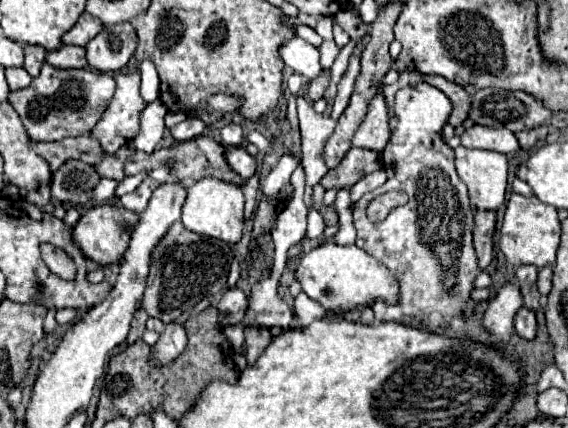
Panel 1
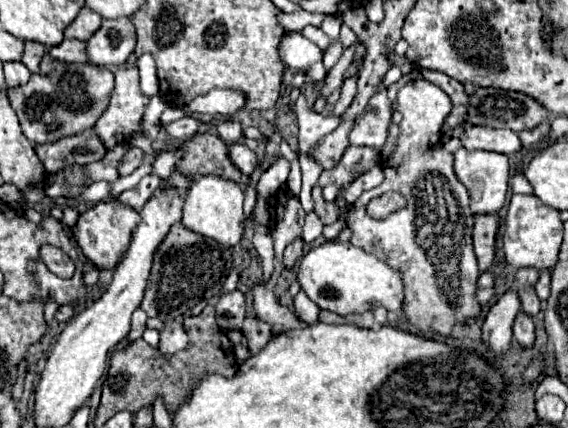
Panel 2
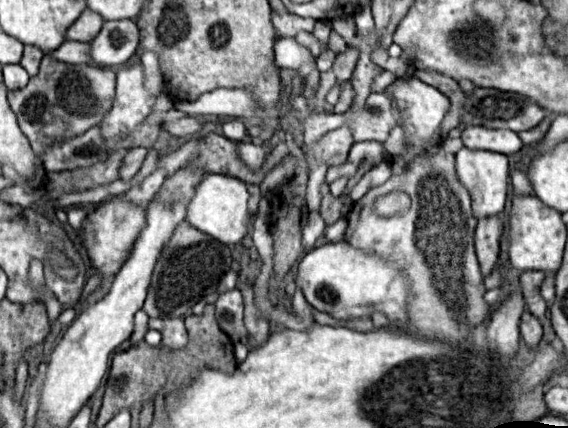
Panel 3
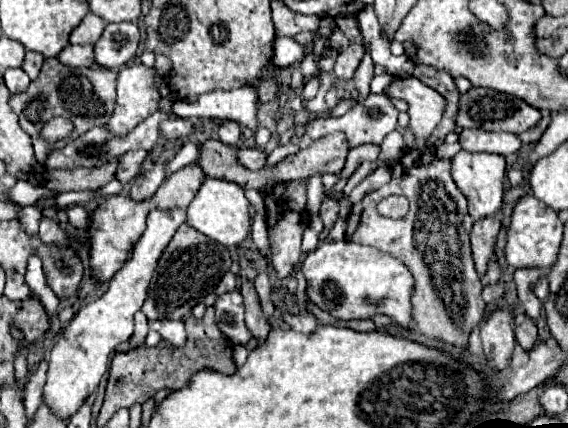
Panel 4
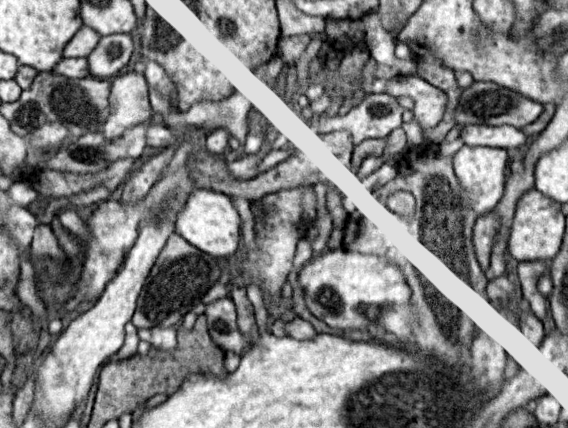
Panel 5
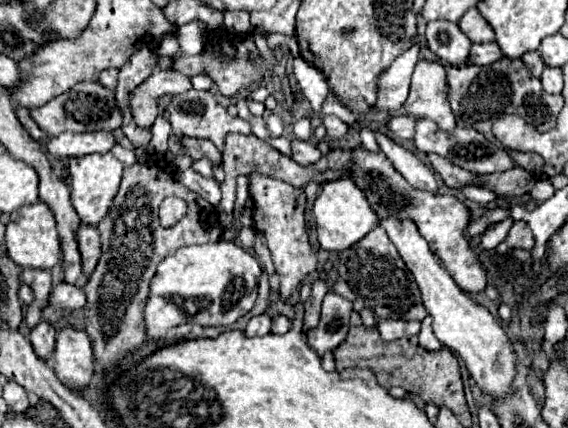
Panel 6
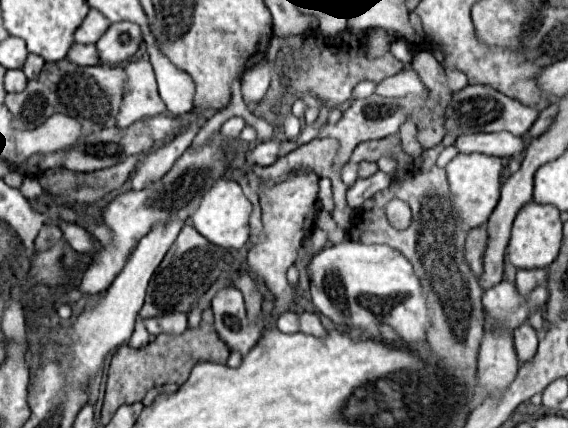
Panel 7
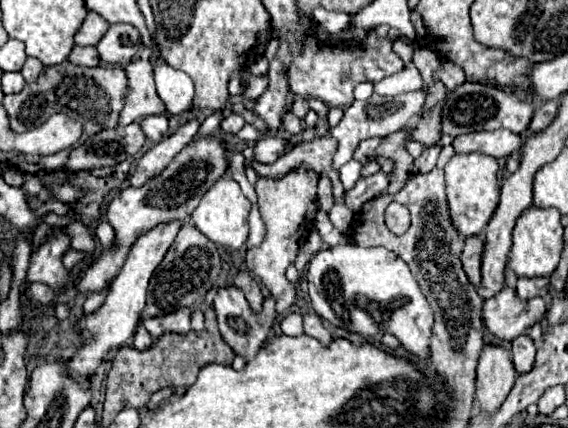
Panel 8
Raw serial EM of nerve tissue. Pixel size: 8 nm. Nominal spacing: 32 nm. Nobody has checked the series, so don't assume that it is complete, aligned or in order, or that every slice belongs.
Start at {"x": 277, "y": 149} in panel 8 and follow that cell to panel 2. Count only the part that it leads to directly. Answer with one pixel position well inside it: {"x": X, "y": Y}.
{"x": 245, "y": 160}

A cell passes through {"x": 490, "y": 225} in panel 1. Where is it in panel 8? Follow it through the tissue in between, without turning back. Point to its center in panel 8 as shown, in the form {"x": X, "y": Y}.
{"x": 473, "y": 256}

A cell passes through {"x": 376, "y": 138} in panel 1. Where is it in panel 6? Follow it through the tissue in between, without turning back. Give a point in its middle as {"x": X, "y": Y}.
{"x": 195, "y": 114}

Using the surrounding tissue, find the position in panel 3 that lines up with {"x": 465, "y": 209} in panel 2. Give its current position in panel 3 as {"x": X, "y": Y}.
{"x": 468, "y": 209}

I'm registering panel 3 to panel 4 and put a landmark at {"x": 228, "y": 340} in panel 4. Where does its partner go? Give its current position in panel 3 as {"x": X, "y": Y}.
{"x": 228, "y": 337}

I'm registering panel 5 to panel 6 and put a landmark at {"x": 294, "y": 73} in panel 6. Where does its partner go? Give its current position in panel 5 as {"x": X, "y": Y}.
{"x": 279, "y": 72}

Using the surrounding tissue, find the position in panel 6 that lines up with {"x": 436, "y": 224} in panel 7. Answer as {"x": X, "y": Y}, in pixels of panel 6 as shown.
{"x": 132, "y": 224}

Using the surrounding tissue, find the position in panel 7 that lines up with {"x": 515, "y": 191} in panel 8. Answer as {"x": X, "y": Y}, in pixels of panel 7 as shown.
{"x": 516, "y": 188}

